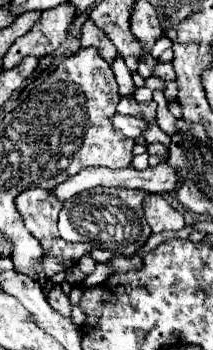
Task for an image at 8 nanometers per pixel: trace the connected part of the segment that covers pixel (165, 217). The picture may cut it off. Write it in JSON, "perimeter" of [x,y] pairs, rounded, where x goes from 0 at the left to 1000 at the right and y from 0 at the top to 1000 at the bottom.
{"perimeter":[[[685,554],[676,566],[676,623],[704,640],[714,663],[770,663],[770,657],[854,657],[864,651],[864,617],[817,600],[751,554]]]}

